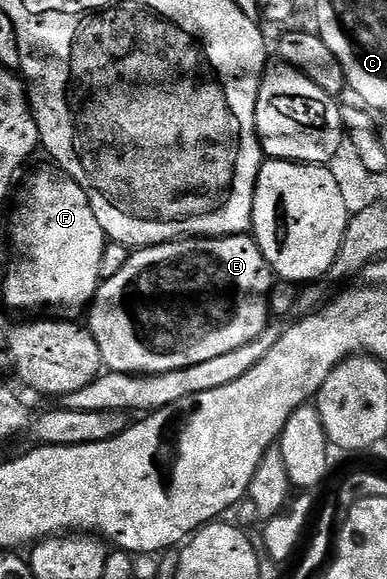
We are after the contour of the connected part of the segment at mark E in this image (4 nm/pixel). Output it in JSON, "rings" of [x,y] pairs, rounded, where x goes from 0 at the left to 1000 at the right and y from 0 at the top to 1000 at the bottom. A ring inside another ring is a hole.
{"rings":[[[651,406],[501,408],[496,411],[434,415],[426,421],[393,421],[385,428],[351,430],[336,440],[328,459],[318,459],[318,466],[307,466],[307,473],[297,473],[297,480],[261,485],[251,508],[235,520],[235,530],[227,534],[227,539],[233,539],[225,565],[256,598],[264,630],[279,641],[393,646],[401,642],[473,639],[473,632],[514,632],[514,625],[537,625],[540,620],[558,618],[566,611],[597,611],[597,604],[618,604],[618,598],[638,598],[638,591],[669,584],[669,577],[680,577],[700,560],[695,504],[708,489],[708,472],[700,468],[682,439],[669,432],[664,416],[654,413]]]}

